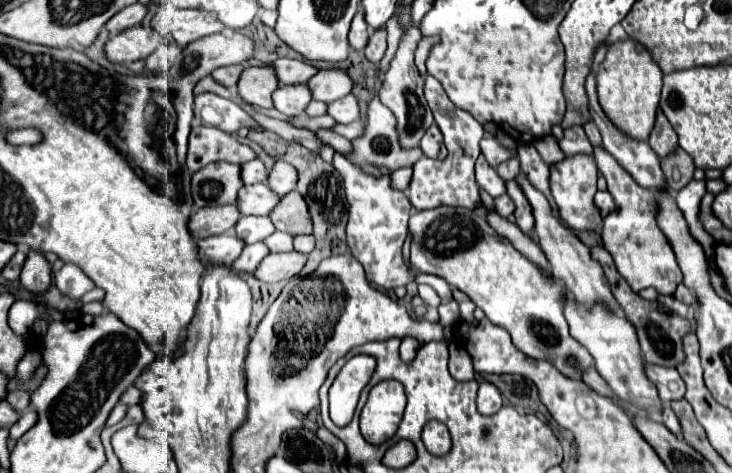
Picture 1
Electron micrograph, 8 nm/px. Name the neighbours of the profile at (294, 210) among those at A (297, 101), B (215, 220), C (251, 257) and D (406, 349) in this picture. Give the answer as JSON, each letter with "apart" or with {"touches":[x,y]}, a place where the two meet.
{"A":"apart","B":"apart","C":"apart","D":"apart"}

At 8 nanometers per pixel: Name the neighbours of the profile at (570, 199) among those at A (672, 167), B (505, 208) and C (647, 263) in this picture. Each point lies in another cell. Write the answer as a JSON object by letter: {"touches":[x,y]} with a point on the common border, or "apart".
{"A":"apart","B":"apart","C":{"touches":[596,164]}}

